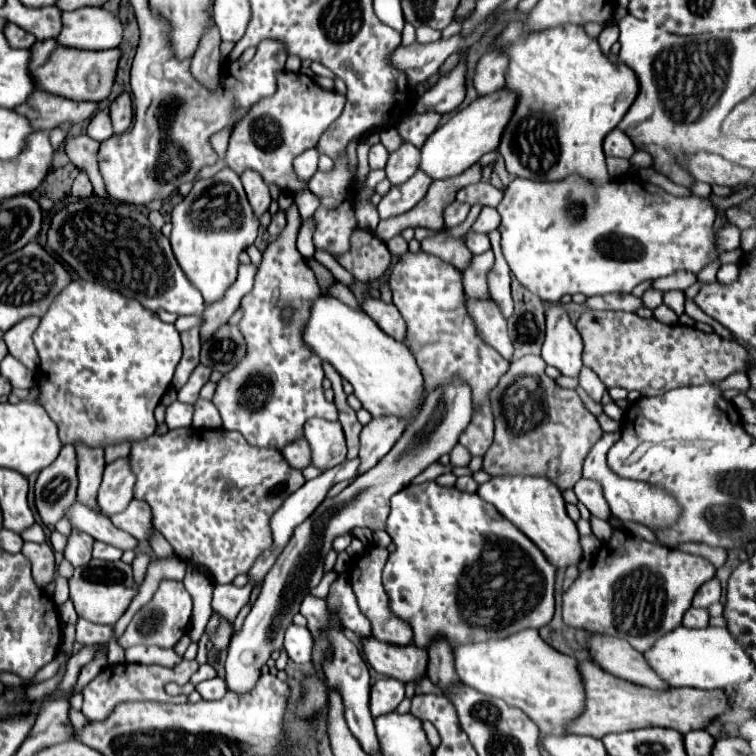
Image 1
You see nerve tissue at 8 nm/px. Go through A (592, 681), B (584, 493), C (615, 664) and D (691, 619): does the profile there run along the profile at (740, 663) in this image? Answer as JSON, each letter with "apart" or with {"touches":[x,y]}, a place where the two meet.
{"A":{"touches":[699,689]},"B":"apart","C":{"touches":[655,671]},"D":{"touches":[695,628]}}

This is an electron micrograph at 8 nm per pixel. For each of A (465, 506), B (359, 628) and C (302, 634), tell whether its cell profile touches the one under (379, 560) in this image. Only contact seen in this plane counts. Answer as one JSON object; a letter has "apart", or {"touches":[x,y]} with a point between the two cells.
{"A":{"touches":[388,601]},"B":{"touches":[357,604]},"C":"apart"}

